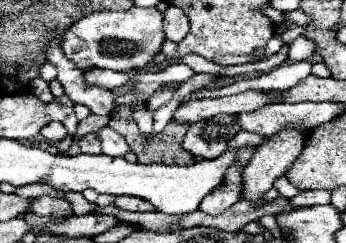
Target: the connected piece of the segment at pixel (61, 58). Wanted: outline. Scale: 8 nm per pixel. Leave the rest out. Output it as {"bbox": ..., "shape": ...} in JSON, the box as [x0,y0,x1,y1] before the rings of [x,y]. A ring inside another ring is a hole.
{"bbox":[48,41,116,115],"shape":[[[52,41],[52,45],[48,47],[48,61],[58,67],[56,79],[62,83],[66,95],[74,103],[90,107],[94,115],[108,115],[110,111],[114,111],[114,101],[116,101],[114,93],[110,89],[90,85],[84,79],[84,73],[80,73],[80,69],[66,59],[66,55],[60,49],[60,41]]]}

